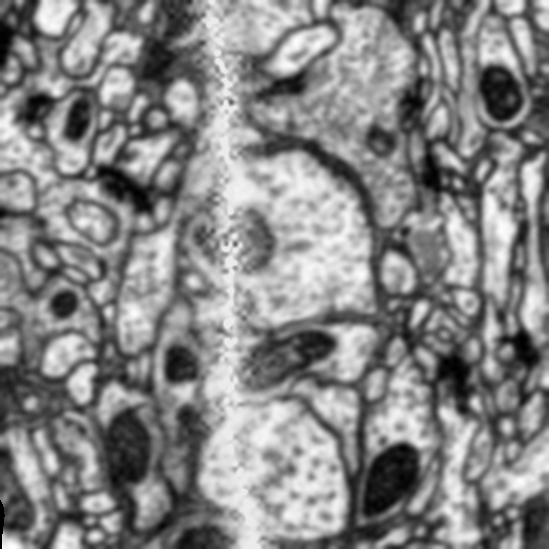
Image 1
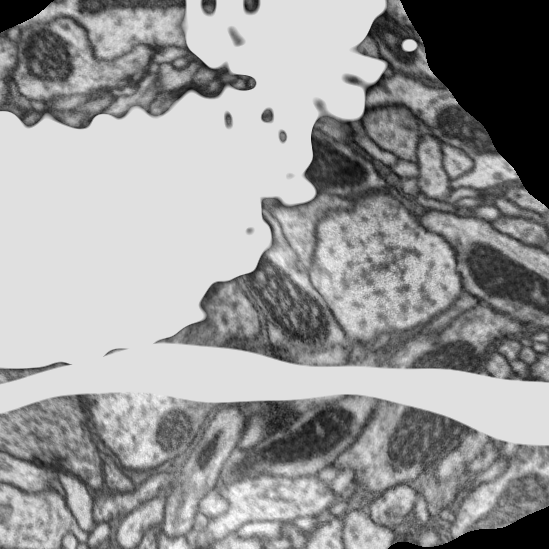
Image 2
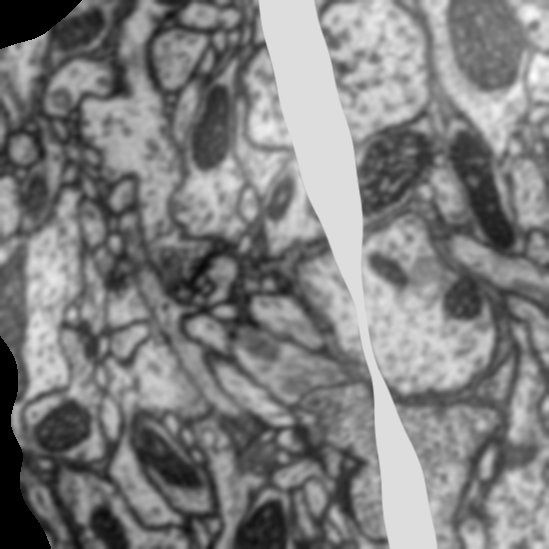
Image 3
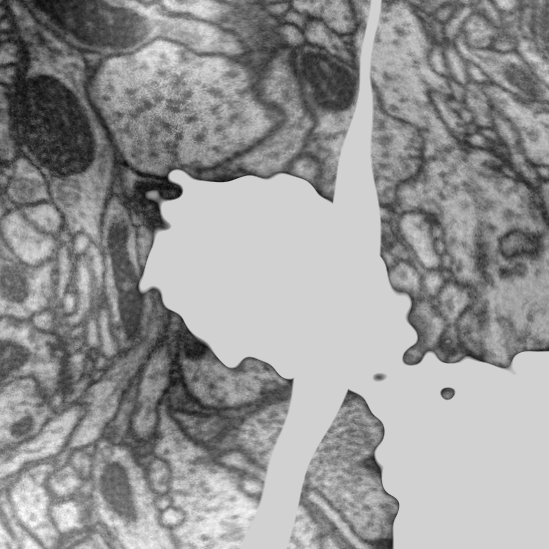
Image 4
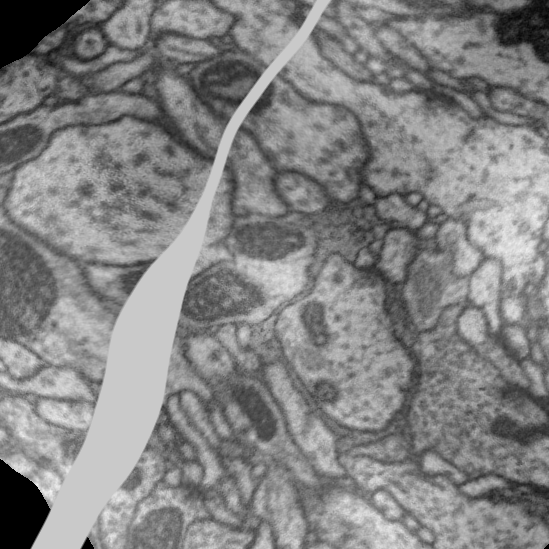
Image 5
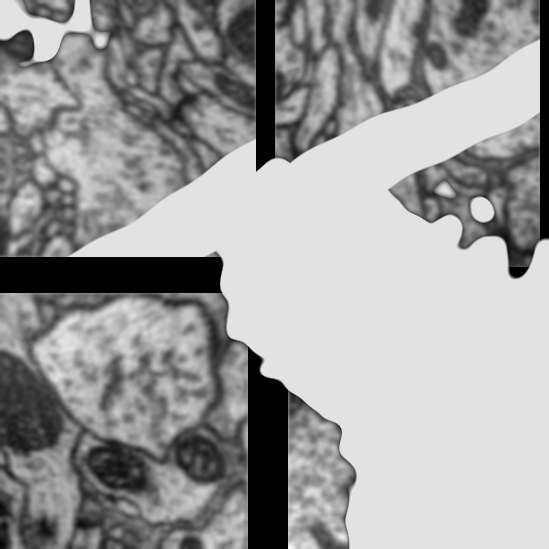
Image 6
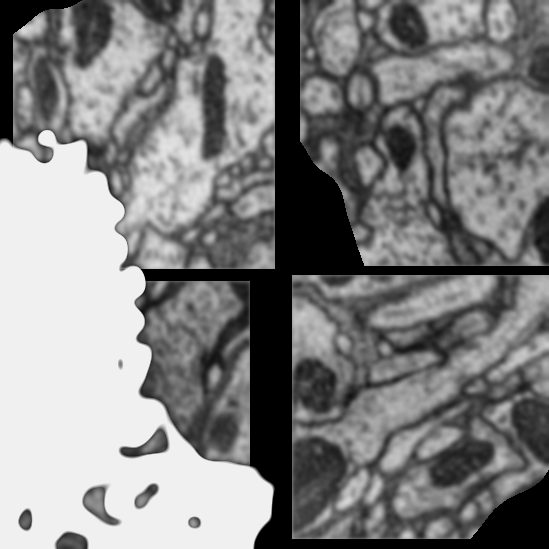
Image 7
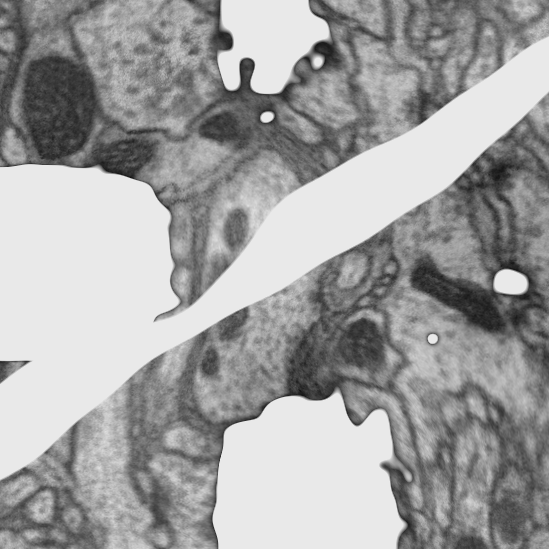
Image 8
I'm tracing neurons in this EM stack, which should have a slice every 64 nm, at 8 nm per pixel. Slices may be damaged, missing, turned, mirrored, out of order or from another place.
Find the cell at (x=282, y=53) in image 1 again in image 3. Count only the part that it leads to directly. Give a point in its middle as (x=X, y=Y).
(x=472, y=538)

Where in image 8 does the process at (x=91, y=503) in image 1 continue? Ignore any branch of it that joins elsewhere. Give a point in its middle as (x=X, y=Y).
(x=7, y=41)

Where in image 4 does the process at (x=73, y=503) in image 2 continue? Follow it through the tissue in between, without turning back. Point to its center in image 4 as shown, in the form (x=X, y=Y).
(x=252, y=486)

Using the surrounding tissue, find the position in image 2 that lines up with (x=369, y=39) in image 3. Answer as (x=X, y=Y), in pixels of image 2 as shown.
(x=421, y=279)

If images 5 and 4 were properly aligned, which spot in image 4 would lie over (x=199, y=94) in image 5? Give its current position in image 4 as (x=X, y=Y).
(x=304, y=67)

